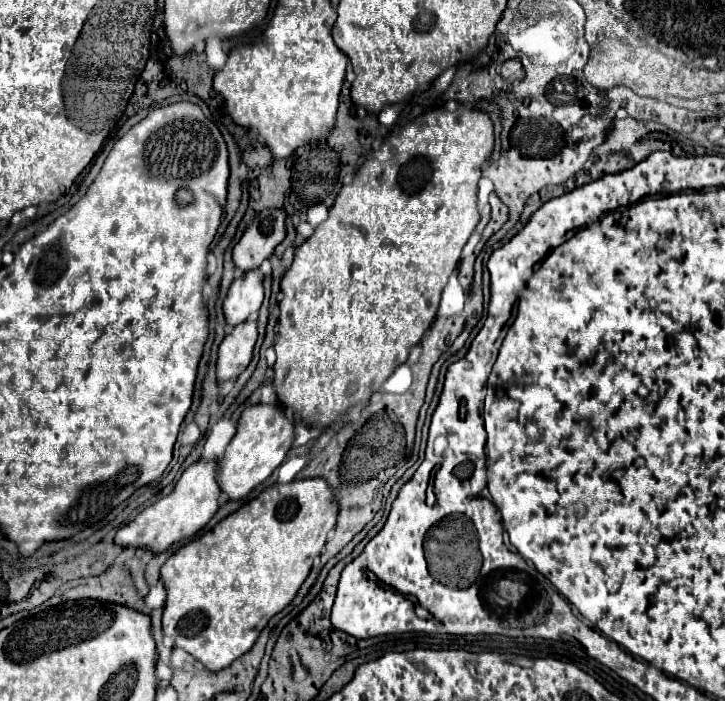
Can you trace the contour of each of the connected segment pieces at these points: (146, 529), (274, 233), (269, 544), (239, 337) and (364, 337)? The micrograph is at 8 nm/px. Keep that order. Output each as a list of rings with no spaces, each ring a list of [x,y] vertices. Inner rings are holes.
[[[196,461],[178,479],[174,491],[158,503],[146,507],[134,521],[118,529],[116,543],[126,547],[144,547],[154,553],[166,551],[180,539],[194,537],[214,517],[220,507],[222,489],[218,487],[218,461]]]
[[[262,209],[242,239],[234,245],[232,257],[240,271],[260,267],[286,237],[286,213],[282,209]]]
[[[322,477],[276,483],[264,489],[258,497],[222,519],[214,529],[182,545],[166,559],[160,569],[168,589],[162,615],[164,633],[174,637],[176,647],[194,655],[210,671],[228,667],[234,659],[250,651],[270,617],[294,599],[296,591],[306,581],[314,559],[320,555],[328,531],[334,529],[336,519],[338,499],[334,489],[330,489]]]
[[[246,321],[246,325],[238,325],[238,329],[230,329],[218,349],[218,381],[228,381],[238,377],[248,363],[252,361],[252,351],[258,339],[258,323]]]
[[[458,105],[454,111],[446,107],[436,107],[414,121],[402,125],[394,135],[386,137],[380,149],[372,151],[372,155],[362,163],[362,167],[356,171],[354,179],[342,187],[338,193],[330,217],[316,227],[314,235],[308,237],[300,247],[296,247],[296,255],[292,261],[292,267],[284,273],[280,291],[282,291],[282,301],[280,301],[280,335],[276,337],[276,363],[274,363],[274,385],[276,385],[276,395],[284,407],[292,407],[296,415],[300,415],[302,421],[310,425],[322,425],[322,427],[332,427],[340,415],[344,415],[350,407],[354,405],[364,405],[372,397],[372,393],[380,391],[382,383],[390,377],[390,373],[400,367],[410,353],[410,347],[420,343],[424,333],[430,329],[442,289],[446,287],[450,275],[458,269],[462,249],[470,235],[474,233],[480,213],[478,213],[478,181],[482,175],[482,163],[490,159],[494,151],[494,123],[486,111],[474,109],[474,107],[464,107]]]

